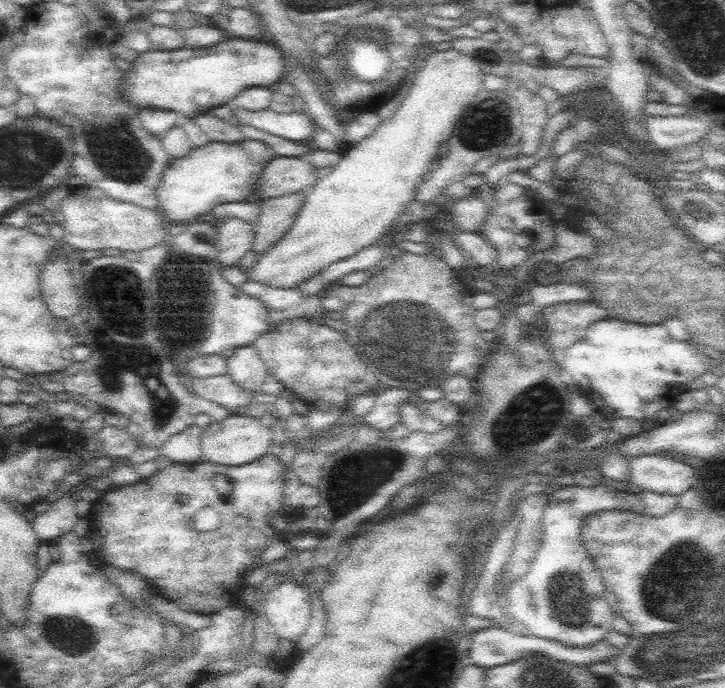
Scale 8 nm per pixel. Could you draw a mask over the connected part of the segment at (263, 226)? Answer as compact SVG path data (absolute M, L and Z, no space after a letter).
M300 192L264 200L253 243L256 256L266 252L288 232L301 211L306 193Z

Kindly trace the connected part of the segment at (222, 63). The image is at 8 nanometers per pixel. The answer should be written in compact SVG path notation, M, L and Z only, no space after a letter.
M228 35L212 47L149 51L132 62L120 91L124 99L140 109L166 109L176 111L181 119L197 118L222 104L232 104L248 87L274 88L288 70L284 56L271 39L254 41Z

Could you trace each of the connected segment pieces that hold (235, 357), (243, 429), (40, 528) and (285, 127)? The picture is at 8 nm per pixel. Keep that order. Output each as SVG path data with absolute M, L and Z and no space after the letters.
M253 344L234 349L232 356L227 358L227 374L248 393L262 393L262 385L270 375Z
M230 416L224 421L211 423L202 434L202 461L221 468L241 467L264 457L274 446L273 426L266 426L264 420L250 416Z
M72 492L59 498L48 512L44 514L31 515L33 530L45 540L57 540L66 533L73 532L74 526L80 519L76 512L76 501L80 495L72 496Z
M235 107L235 114L240 124L250 124L268 134L281 136L294 142L311 142L315 134L315 122L307 112L277 113L270 107L261 111L247 111Z

